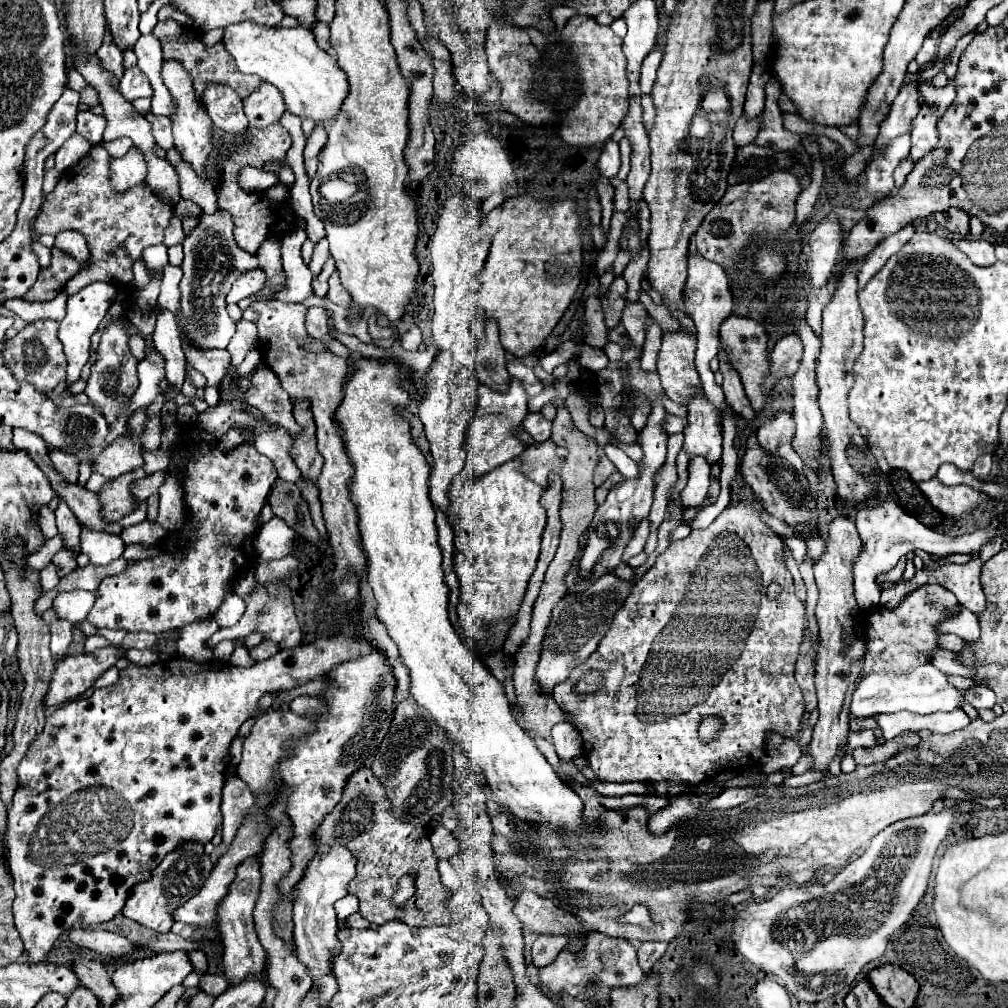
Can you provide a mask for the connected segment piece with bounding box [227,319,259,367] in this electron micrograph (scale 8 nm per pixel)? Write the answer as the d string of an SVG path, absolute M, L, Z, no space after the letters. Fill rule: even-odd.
M241 319L236 323L236 332L227 346L227 350L231 353L232 366L238 367L249 351L258 347L257 335L257 328L249 328L248 321Z

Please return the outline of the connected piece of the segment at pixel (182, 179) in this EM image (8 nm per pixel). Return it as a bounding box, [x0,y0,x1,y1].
[175,162,216,214]

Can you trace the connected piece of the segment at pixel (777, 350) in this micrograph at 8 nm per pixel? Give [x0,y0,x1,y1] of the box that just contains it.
[764,334,802,390]

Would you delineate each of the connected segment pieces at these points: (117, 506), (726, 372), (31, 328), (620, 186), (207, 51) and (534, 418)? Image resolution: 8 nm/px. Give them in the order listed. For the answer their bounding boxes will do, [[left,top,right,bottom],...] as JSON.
[[100,467,146,522],[718,350,756,422],[4,320,66,392],[610,178,630,212],[152,20,260,102],[524,412,552,442]]

